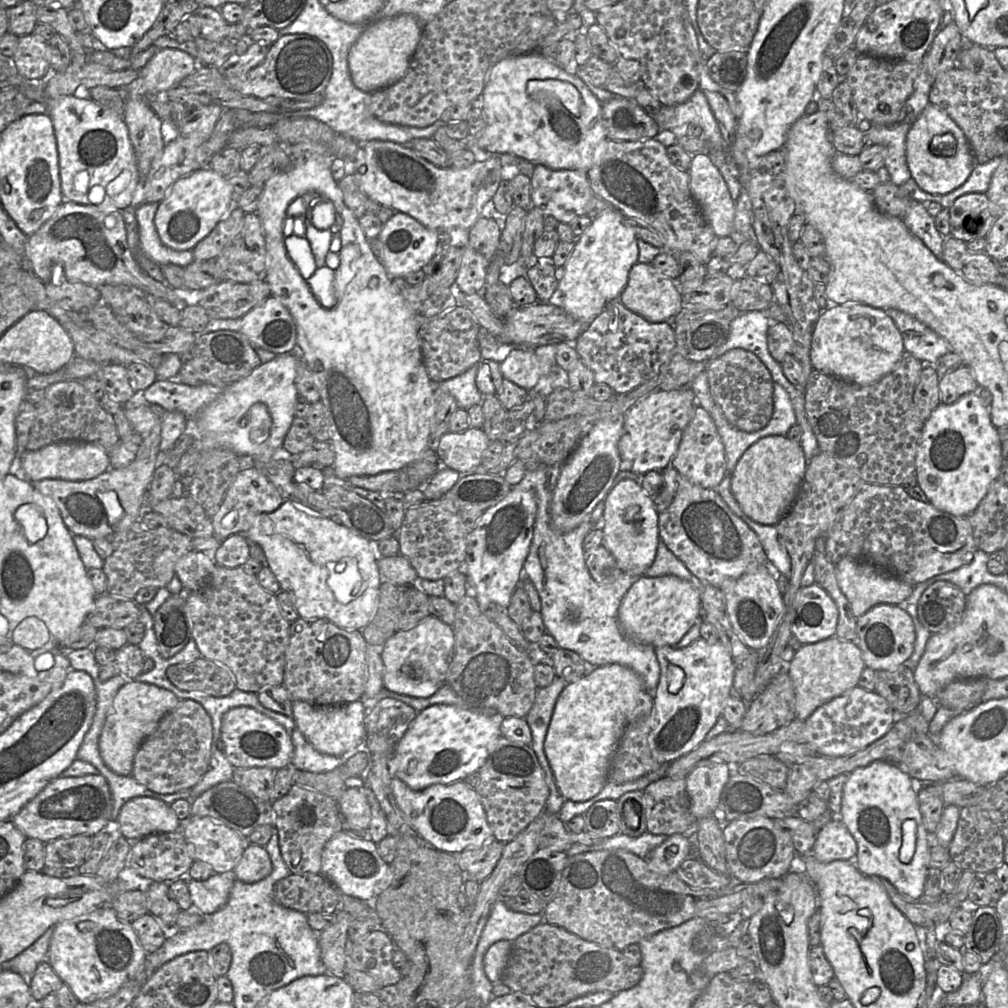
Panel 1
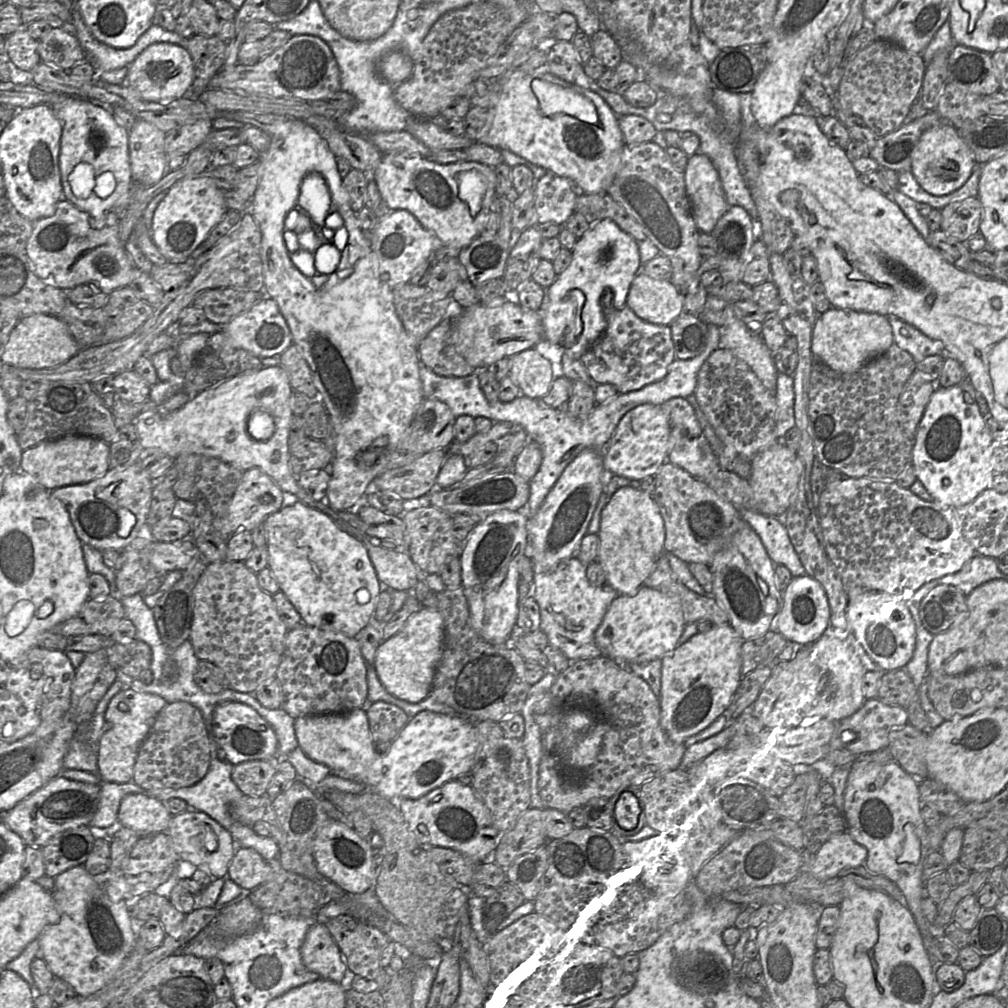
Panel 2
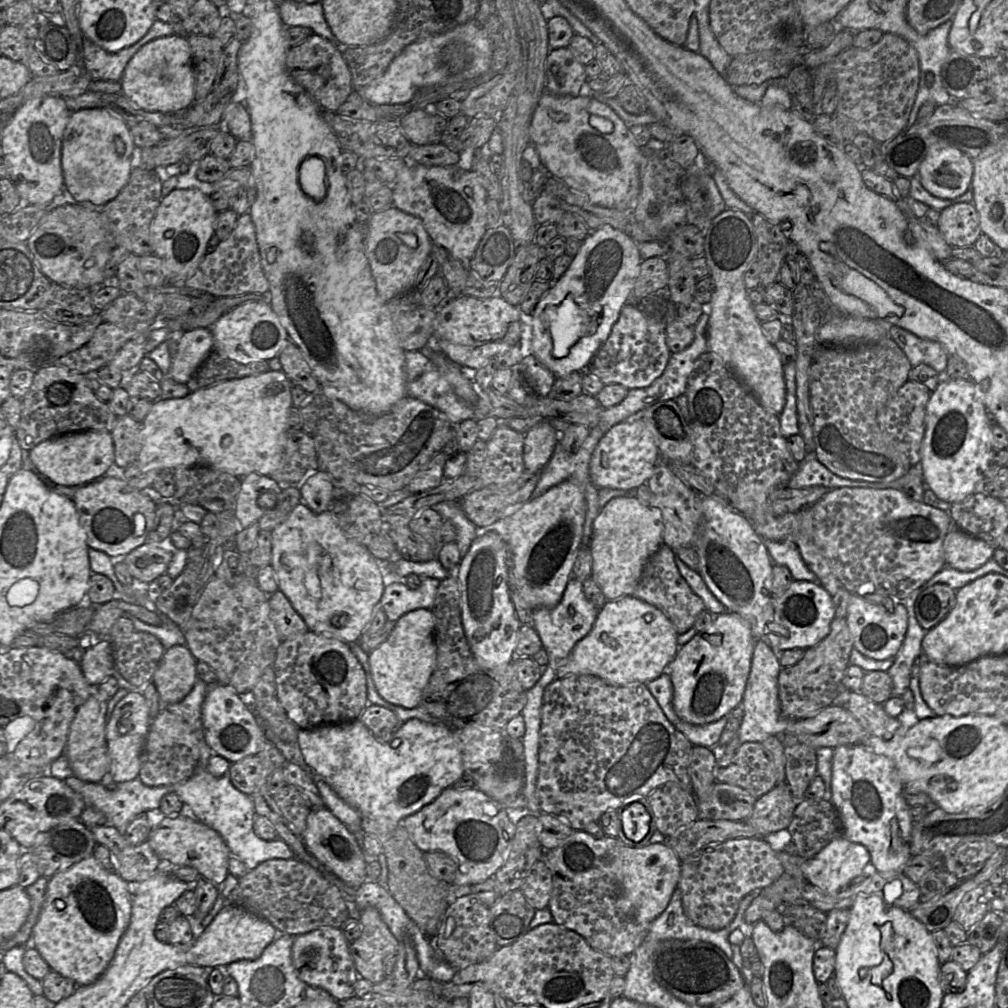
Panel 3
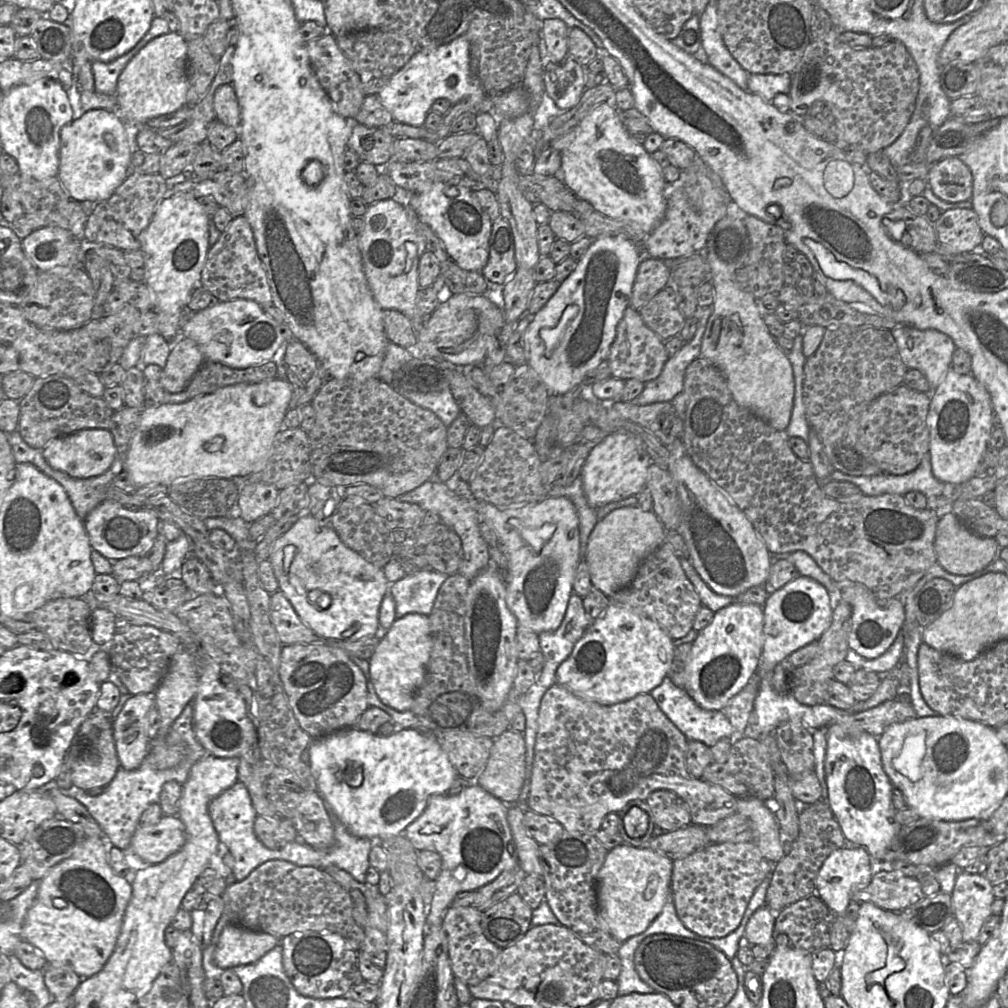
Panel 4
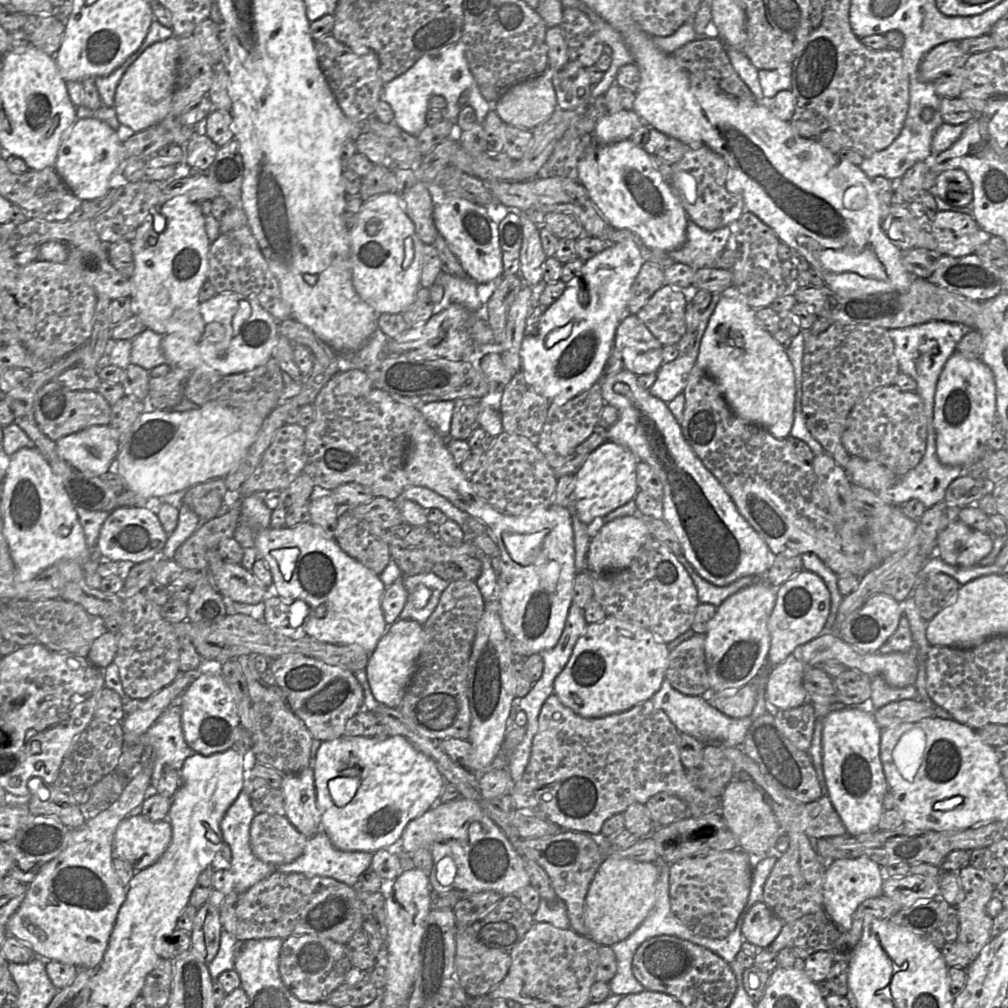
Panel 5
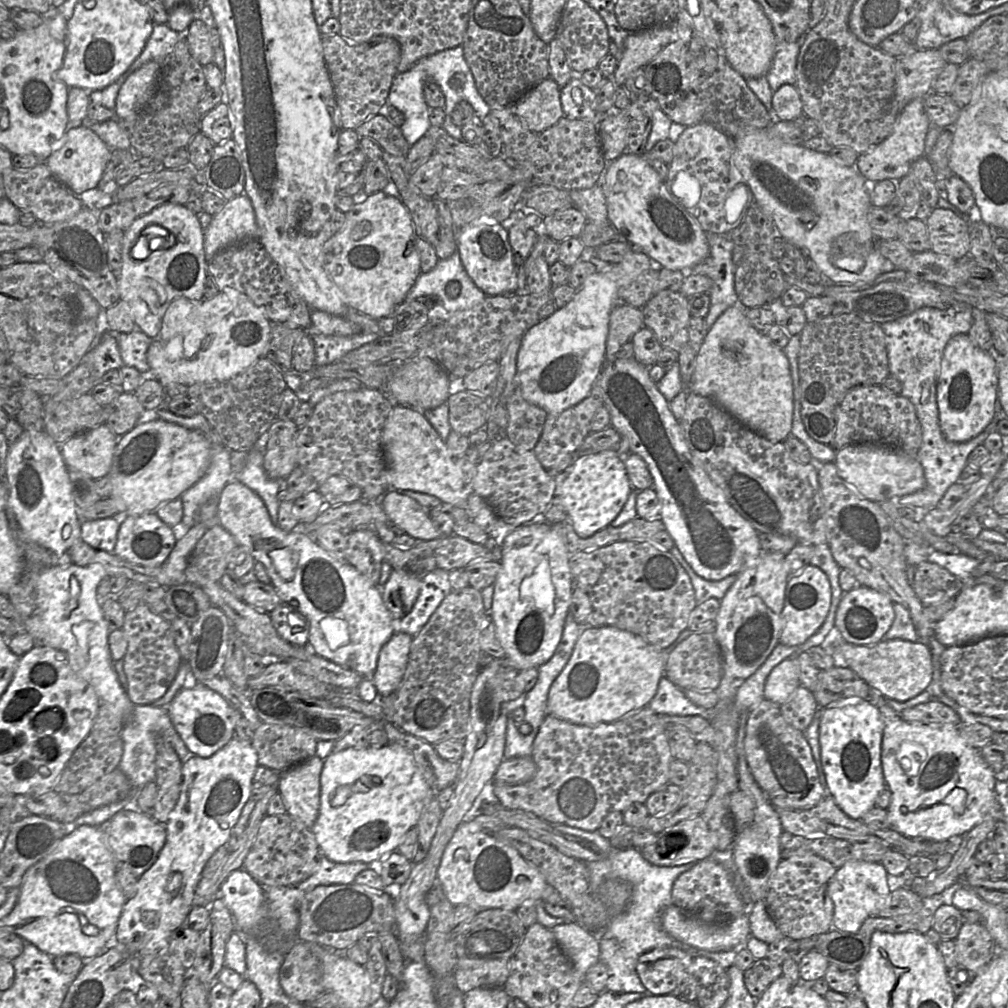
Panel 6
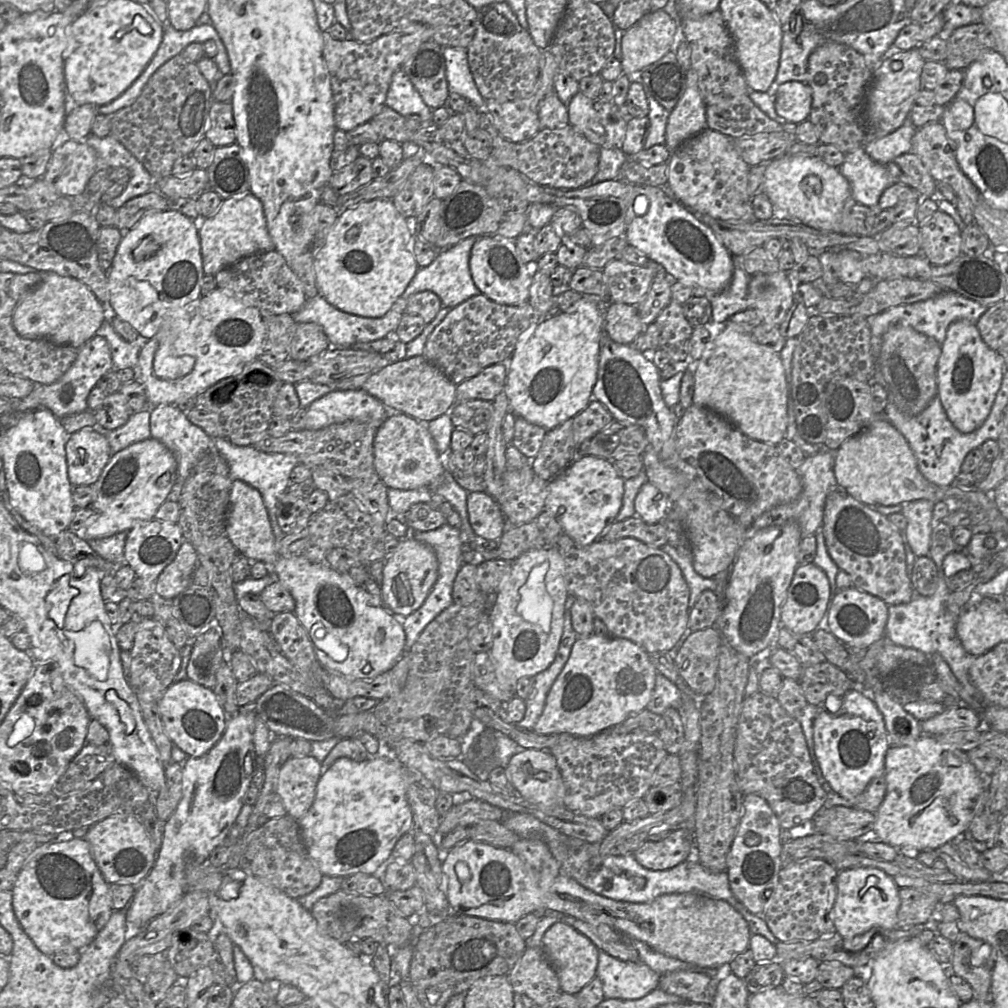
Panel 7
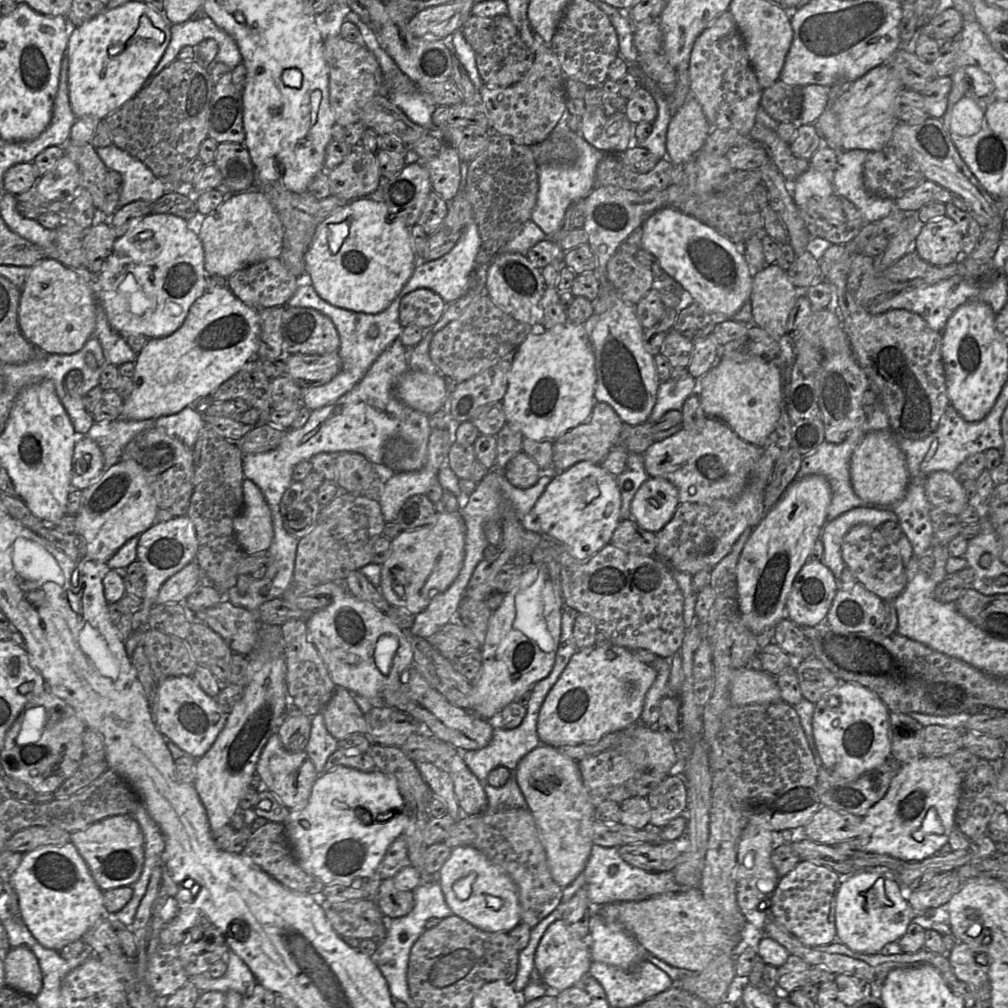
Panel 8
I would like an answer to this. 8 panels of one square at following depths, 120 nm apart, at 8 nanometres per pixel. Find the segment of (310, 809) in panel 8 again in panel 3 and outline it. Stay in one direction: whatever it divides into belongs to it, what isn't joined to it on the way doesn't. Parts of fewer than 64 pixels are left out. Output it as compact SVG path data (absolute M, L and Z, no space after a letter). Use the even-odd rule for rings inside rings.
M357 719L301 729L297 744L310 773L323 779L346 803L356 808L362 817L387 818L397 824L430 804L464 774L461 754L452 731L444 724L430 724L418 719L400 724L386 743L378 742Z

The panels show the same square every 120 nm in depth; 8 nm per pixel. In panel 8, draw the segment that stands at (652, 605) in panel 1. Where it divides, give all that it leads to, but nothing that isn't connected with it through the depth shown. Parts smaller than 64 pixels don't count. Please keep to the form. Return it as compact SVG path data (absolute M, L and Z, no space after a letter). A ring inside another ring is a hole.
M612 644L604 647L595 645L588 649L578 649L549 691L540 709L537 734L541 744L560 747L597 742L609 733L635 725L640 722L646 694L655 678L655 669L650 664L642 662L630 649L625 647Z

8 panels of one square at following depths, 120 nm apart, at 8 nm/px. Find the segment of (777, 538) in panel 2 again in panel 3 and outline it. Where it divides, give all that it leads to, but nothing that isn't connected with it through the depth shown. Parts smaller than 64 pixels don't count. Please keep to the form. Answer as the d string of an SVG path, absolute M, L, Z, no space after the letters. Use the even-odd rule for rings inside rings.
M763 539L763 543L774 565L786 566L794 580L819 583L817 576L806 566L798 547L793 541Z

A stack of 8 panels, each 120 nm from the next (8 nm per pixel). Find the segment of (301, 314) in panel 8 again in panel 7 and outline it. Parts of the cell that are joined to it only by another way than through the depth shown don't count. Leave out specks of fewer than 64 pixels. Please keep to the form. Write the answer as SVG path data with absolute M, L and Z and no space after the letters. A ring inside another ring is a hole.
M297 323L297 328L290 344L290 358L307 361L323 353L330 347L330 342L323 328L316 323Z

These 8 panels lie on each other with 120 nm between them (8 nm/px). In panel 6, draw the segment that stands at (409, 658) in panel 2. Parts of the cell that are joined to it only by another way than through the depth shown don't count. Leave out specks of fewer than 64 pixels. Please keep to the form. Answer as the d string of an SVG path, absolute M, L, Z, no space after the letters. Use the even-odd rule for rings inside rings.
M395 632L382 646L376 669L370 677L378 698L389 696L400 685L412 640L413 637L406 633Z

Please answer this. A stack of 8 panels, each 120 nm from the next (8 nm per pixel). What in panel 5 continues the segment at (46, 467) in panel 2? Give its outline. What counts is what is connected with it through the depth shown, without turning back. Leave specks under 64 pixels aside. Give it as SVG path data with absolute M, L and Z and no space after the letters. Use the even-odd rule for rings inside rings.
M93 425L55 441L57 453L85 474L100 476L107 471L116 472L120 435L110 425Z

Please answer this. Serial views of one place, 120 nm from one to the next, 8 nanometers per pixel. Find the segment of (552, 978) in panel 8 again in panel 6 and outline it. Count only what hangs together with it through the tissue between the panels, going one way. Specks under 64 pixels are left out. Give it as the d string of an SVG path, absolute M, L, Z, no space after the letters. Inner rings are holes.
M577 922L560 924L552 932L575 970L585 976L590 967L600 960L598 937Z

